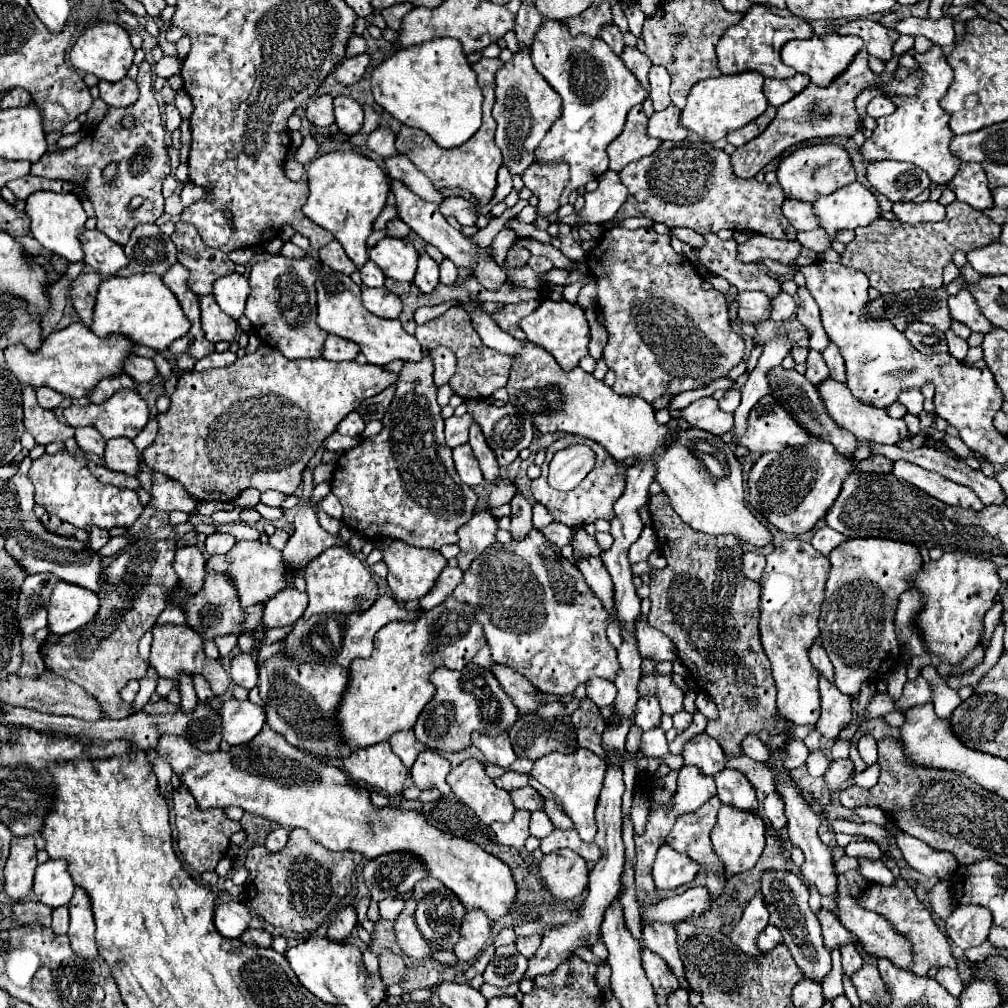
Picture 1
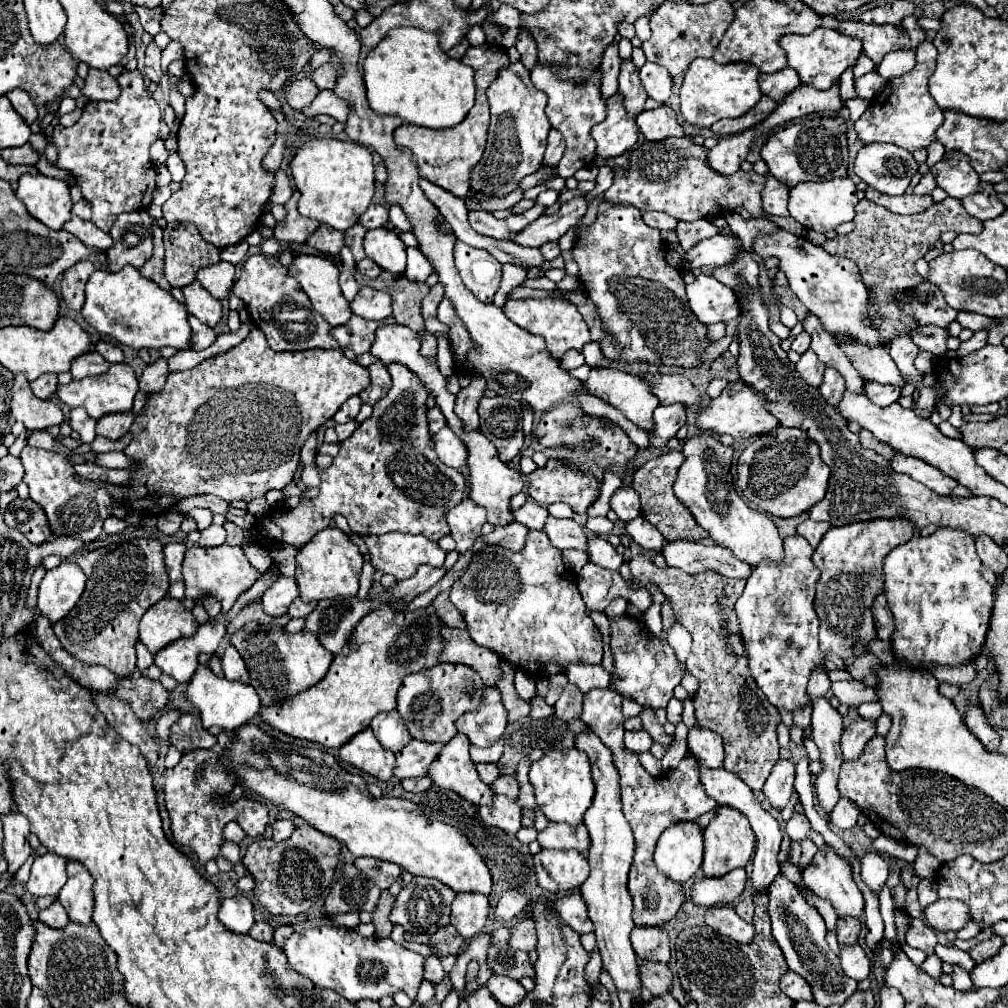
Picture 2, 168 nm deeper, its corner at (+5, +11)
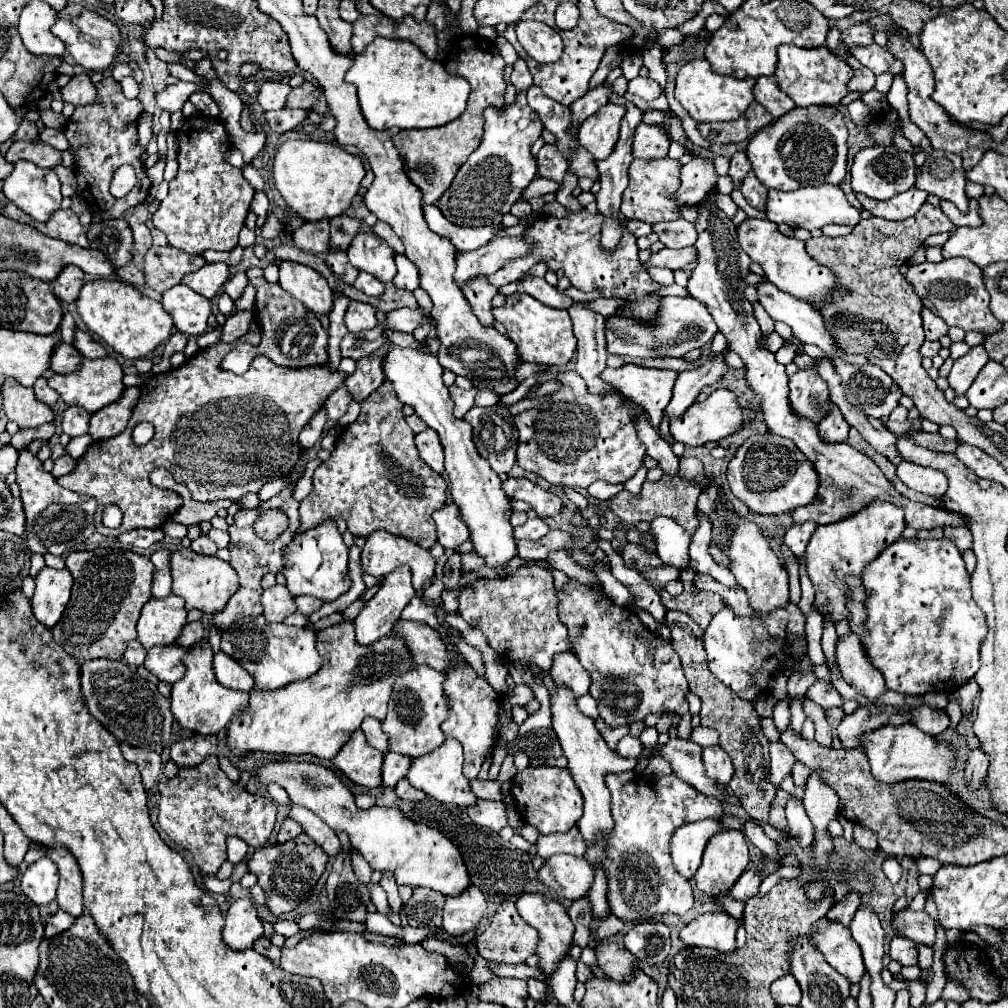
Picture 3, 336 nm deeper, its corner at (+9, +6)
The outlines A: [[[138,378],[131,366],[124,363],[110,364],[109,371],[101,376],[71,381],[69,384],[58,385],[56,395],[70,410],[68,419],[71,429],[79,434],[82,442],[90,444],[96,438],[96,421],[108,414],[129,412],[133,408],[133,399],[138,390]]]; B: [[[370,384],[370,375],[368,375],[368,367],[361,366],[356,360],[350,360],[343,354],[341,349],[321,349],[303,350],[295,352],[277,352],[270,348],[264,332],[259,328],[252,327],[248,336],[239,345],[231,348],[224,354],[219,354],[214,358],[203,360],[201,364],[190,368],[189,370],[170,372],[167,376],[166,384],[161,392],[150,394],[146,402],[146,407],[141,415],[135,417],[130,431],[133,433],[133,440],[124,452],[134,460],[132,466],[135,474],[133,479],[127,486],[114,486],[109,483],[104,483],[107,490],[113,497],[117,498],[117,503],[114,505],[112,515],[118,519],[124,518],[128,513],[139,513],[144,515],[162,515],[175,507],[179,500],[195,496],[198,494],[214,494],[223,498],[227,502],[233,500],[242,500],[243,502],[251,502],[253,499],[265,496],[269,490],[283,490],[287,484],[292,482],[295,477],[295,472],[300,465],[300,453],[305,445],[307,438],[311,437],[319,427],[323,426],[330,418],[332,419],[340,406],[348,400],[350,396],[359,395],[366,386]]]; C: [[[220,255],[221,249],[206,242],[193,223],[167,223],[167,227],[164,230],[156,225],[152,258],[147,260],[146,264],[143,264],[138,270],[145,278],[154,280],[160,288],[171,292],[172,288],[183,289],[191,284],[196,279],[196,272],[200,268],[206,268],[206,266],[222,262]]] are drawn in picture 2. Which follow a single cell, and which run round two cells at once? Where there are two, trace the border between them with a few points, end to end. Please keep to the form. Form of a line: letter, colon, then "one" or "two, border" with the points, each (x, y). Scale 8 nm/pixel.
A: two, border (71, 409), (81, 406), (95, 421)
B: one
C: two, border (162, 230), (161, 235), (164, 249), (163, 274), (172, 287)

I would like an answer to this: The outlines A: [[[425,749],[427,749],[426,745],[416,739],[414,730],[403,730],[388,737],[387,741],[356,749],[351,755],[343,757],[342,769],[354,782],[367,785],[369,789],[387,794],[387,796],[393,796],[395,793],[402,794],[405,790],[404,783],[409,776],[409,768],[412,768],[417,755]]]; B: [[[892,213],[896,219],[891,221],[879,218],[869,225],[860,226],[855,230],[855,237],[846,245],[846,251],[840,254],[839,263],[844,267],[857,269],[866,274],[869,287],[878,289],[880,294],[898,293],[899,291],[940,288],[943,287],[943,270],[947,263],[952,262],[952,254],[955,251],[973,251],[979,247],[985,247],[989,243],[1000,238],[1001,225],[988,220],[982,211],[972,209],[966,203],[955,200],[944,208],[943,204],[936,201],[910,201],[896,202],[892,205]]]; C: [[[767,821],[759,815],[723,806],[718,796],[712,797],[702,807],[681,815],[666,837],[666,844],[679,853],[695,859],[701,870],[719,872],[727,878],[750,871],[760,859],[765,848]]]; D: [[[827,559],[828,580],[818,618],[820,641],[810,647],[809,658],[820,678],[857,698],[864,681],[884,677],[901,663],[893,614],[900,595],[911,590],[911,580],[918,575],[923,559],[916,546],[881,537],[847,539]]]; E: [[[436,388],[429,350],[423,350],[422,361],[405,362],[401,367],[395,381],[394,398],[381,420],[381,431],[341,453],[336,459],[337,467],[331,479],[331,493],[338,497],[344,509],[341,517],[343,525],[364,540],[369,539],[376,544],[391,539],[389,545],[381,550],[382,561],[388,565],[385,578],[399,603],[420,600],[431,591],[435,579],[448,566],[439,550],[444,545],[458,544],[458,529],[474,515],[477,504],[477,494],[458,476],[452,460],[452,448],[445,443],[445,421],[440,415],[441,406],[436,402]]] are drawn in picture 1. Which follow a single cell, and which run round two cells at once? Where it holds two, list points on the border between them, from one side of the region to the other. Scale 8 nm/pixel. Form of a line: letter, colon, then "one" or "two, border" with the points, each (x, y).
A: two, border (387, 739), (391, 750), (408, 768)
B: two, border (946, 208), (943, 217), (936, 221), (910, 224), (896, 219)
C: two, border (722, 806), (716, 813), (709, 838), (724, 875)
D: two, border (820, 641), (833, 667), (835, 682)
E: two, border (391, 540), (396, 539), (416, 547), (438, 550)

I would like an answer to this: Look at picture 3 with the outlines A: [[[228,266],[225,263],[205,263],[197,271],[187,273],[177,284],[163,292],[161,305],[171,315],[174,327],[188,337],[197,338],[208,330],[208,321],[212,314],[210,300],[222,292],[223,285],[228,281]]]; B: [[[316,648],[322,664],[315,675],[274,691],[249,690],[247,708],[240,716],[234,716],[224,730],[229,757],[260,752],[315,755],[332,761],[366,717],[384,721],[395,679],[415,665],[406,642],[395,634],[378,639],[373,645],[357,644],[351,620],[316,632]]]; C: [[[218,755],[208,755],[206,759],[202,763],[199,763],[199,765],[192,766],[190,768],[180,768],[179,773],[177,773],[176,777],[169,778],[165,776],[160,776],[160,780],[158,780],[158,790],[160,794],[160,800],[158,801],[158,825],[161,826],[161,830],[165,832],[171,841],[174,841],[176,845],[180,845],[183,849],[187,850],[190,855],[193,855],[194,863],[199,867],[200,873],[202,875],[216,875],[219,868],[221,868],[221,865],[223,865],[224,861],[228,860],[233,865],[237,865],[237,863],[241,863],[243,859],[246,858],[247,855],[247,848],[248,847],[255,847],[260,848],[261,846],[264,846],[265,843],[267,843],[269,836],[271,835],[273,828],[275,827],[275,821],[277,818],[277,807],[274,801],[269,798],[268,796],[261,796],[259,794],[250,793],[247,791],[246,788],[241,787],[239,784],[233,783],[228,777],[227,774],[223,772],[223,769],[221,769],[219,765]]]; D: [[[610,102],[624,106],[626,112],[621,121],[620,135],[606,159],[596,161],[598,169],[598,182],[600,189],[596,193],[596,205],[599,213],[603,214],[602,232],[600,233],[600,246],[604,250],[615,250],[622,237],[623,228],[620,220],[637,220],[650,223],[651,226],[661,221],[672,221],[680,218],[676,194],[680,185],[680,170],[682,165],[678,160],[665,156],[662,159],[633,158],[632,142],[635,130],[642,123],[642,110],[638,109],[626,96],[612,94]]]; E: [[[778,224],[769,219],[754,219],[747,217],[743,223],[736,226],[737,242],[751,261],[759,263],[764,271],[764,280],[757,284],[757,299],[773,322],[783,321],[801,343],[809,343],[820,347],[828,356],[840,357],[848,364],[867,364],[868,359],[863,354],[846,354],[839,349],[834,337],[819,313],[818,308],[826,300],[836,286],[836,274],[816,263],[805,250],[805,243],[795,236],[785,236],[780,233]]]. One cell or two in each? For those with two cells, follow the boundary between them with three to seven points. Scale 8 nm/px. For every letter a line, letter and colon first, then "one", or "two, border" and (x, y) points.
A: two, border (181, 284), (186, 284), (199, 294), (210, 299)
B: one
C: two, border (248, 846), (238, 837), (229, 837), (225, 841), (225, 852), (228, 859)
D: two, border (634, 158), (628, 165), (627, 184), (622, 191), (619, 205), (621, 218)
E: two, border (765, 280), (769, 280), (783, 291), (804, 299), (817, 308)

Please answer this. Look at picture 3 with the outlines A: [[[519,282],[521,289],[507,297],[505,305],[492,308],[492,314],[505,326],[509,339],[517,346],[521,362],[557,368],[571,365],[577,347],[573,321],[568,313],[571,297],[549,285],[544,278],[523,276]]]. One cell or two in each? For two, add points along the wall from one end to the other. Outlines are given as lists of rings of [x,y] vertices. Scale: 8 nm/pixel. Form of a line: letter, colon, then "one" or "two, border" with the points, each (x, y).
A: two, border (521, 289), (548, 306), (567, 310)

